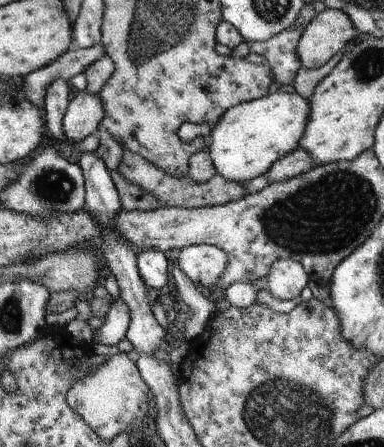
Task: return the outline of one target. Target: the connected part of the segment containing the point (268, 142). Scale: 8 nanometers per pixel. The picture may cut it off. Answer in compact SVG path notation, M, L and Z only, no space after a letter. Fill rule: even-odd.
M286 88L228 110L215 123L205 141L205 149L216 173L237 183L251 182L266 174L279 159L301 146L307 123L310 122L310 112L310 101Z

